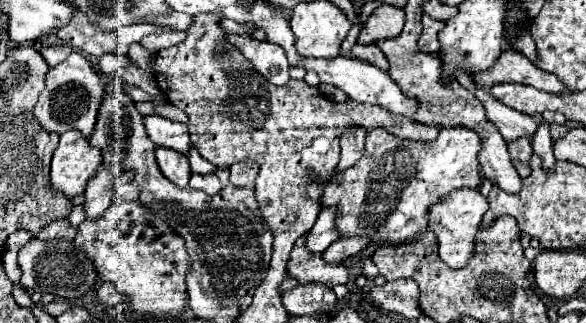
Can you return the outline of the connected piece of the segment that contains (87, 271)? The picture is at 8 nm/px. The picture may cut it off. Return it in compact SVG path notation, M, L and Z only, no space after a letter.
M31 238L29 244L25 244L19 250L17 264L23 272L21 274L23 288L33 290L33 292L41 292L41 294L49 292L55 298L65 298L65 300L81 298L91 288L95 288L95 282L97 282L95 266L91 264L91 260L87 260L87 256L79 248L75 248L73 240L39 240L39 238Z

